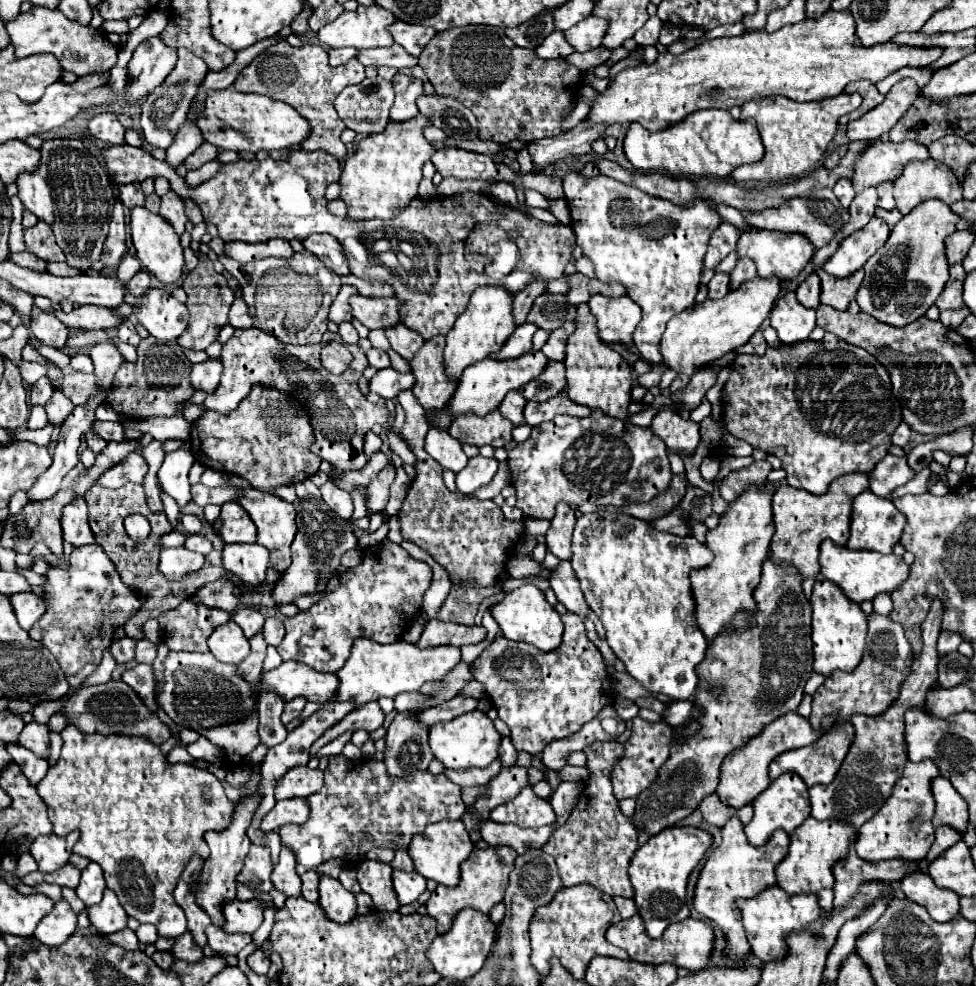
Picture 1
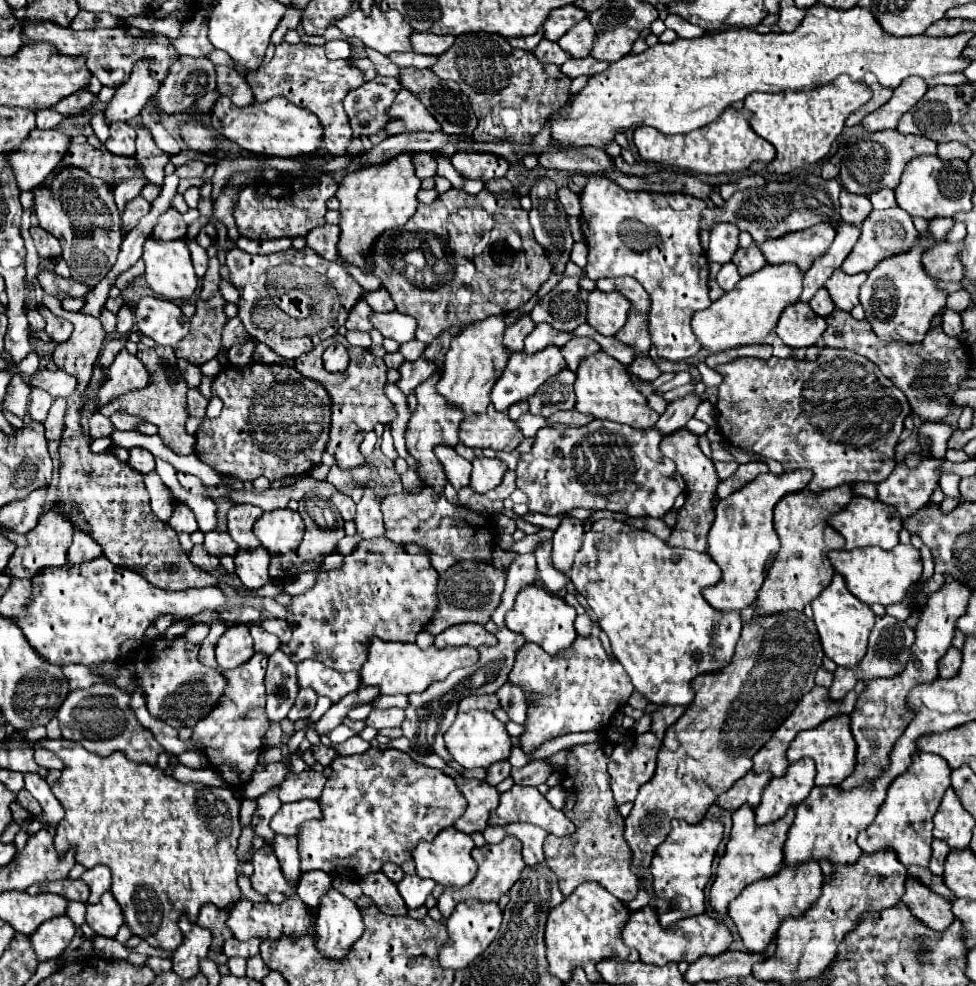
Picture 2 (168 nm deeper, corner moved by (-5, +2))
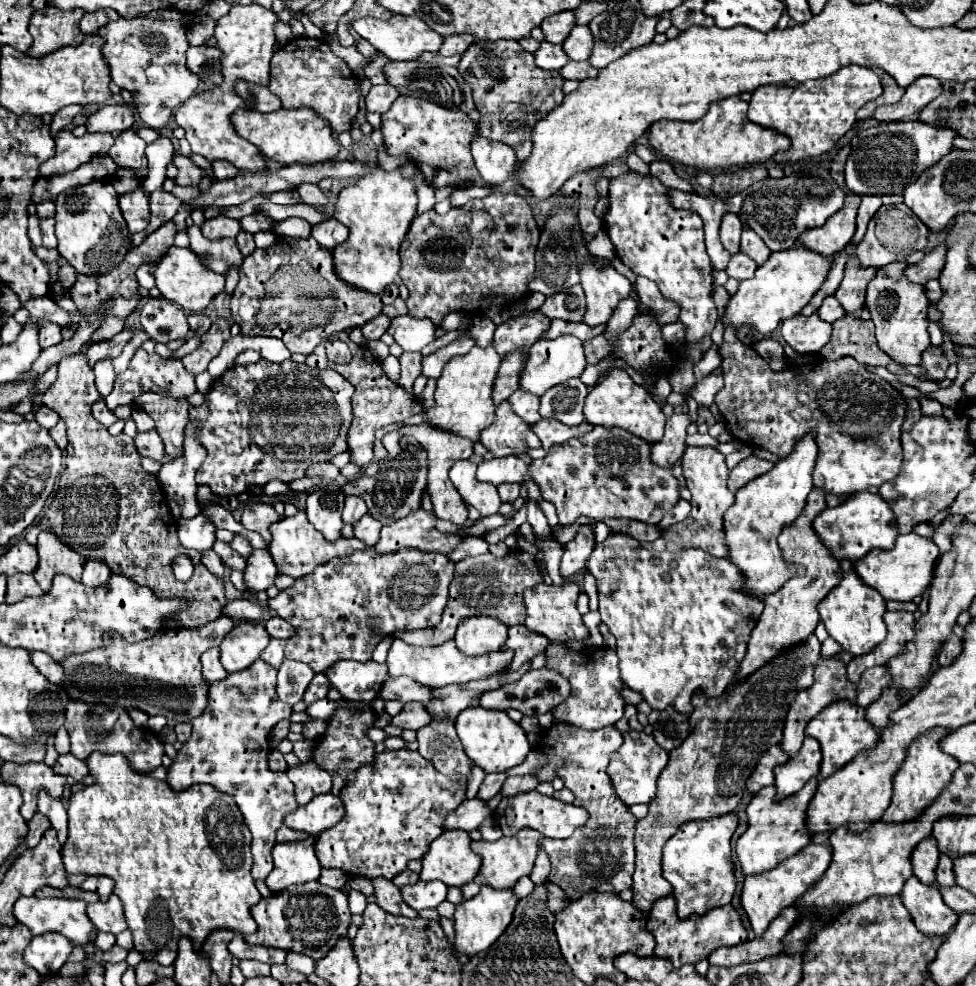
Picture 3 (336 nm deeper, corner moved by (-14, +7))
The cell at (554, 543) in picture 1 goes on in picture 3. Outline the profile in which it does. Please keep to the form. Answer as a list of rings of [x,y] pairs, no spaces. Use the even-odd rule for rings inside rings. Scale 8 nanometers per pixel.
[[[580,526],[574,540],[570,540],[564,546],[564,556],[562,556],[562,562],[560,562],[562,578],[570,578],[572,574],[580,572],[586,566],[586,560],[590,558],[594,546],[596,546],[596,542],[594,542],[592,528],[590,526]]]

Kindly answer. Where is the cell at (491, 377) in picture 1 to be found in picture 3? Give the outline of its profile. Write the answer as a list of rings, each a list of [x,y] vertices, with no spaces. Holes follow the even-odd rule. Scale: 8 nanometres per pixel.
[[[560,336],[556,340],[538,340],[538,344],[530,348],[530,358],[520,378],[520,390],[542,396],[552,386],[564,384],[570,378],[578,378],[584,372],[584,368],[586,368],[586,358],[584,358],[582,340],[574,336]]]

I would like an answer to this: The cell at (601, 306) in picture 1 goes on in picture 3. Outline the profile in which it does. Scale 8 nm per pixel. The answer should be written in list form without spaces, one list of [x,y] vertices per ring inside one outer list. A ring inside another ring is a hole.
[[[586,256],[580,262],[580,286],[586,294],[586,312],[582,322],[590,326],[606,324],[616,304],[630,296],[630,282],[618,274],[608,260],[602,264],[594,256]]]

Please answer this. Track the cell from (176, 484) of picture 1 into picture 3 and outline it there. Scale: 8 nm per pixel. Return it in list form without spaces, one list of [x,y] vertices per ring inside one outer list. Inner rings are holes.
[[[198,514],[194,520],[180,520],[178,538],[184,548],[198,550],[202,554],[212,550],[216,542],[216,526],[204,514]]]

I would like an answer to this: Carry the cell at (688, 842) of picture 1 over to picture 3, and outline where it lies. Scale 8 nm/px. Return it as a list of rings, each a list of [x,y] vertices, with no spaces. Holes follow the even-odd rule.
[[[726,814],[710,820],[694,820],[682,824],[678,832],[664,846],[664,878],[674,888],[674,898],[678,906],[678,916],[686,918],[690,914],[704,916],[708,910],[716,906],[730,904],[736,890],[736,876],[732,864],[732,834],[738,826],[736,814]]]

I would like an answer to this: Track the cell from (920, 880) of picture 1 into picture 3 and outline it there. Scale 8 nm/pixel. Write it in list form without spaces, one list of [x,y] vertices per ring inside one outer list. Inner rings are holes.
[[[914,878],[906,880],[900,898],[924,936],[946,936],[958,920],[956,912],[946,908],[938,888],[918,884]]]

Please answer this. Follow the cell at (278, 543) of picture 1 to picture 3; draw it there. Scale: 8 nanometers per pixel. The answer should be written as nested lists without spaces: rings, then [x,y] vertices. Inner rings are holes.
[[[302,510],[298,514],[294,514],[292,518],[274,522],[270,526],[270,532],[272,532],[270,552],[272,552],[274,564],[280,574],[288,574],[292,578],[302,578],[302,576],[310,574],[320,564],[328,564],[334,558],[346,558],[346,556],[354,554],[356,550],[366,548],[362,542],[358,542],[354,538],[340,538],[336,542],[328,542],[324,536],[320,536],[320,532],[314,530],[314,526],[306,518],[306,512],[302,512]]]

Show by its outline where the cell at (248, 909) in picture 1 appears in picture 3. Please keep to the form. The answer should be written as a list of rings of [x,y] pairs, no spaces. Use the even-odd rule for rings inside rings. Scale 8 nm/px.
[[[318,880],[290,886],[270,898],[262,898],[252,908],[252,918],[258,924],[256,934],[244,936],[250,944],[282,948],[288,952],[306,954],[312,960],[324,958],[336,942],[348,934],[350,928],[350,908],[348,908],[348,894],[344,890],[334,890],[322,886]]]

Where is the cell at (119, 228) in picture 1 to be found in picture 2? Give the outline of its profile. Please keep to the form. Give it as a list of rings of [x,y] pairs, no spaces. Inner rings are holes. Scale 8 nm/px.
[[[145,179],[145,181],[123,181],[121,185],[117,185],[117,187],[113,189],[113,193],[115,193],[115,203],[117,203],[117,209],[119,209],[121,215],[123,215],[123,211],[125,211],[127,201],[131,201],[133,197],[137,197],[137,195],[141,193],[143,185],[147,185],[147,179]]]

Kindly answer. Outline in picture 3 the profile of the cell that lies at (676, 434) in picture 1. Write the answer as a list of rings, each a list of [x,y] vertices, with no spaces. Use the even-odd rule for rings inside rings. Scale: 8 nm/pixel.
[[[686,448],[682,456],[682,468],[688,490],[692,494],[690,518],[664,530],[664,534],[656,542],[652,542],[654,550],[678,552],[686,548],[702,548],[704,552],[710,552],[716,558],[728,558],[728,544],[724,536],[722,516],[734,504],[734,494],[726,488],[728,466],[724,462],[724,456],[718,454],[714,448]]]

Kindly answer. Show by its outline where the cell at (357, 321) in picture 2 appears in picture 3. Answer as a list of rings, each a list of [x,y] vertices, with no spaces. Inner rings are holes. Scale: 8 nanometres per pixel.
[[[376,316],[374,320],[370,320],[370,324],[362,326],[362,334],[366,340],[378,340],[390,326],[390,318],[388,316]]]

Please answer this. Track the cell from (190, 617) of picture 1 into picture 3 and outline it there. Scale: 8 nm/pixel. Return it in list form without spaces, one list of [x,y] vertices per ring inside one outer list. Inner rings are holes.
[[[212,648],[210,652],[204,652],[200,656],[200,660],[202,660],[202,678],[204,678],[206,684],[218,682],[218,680],[228,676],[228,672],[218,662],[218,648]]]

